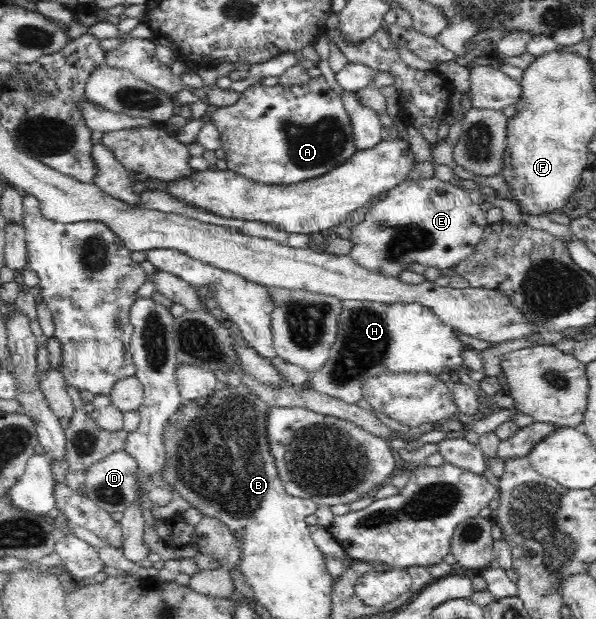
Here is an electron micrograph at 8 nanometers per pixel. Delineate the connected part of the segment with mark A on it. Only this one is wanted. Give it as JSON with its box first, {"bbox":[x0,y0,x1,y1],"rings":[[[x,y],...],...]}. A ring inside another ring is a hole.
{"bbox":[210,75,356,185],"rings":[[[322,75],[313,77],[305,85],[252,85],[240,94],[235,105],[217,108],[210,115],[210,122],[221,133],[222,149],[226,153],[228,169],[265,185],[291,185],[321,177],[349,161],[356,152],[351,118],[344,108],[341,96],[327,84]]]}

